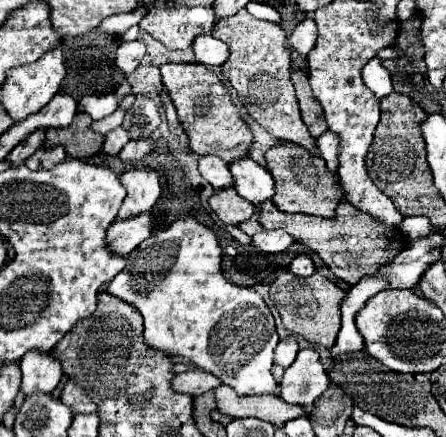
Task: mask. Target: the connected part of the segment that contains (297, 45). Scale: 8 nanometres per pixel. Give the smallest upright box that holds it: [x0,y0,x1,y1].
[290,17,318,57]

